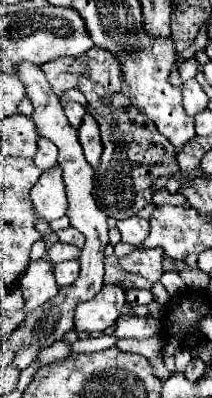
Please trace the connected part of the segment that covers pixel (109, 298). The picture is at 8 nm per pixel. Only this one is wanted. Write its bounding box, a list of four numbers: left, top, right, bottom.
[74,285,124,333]

